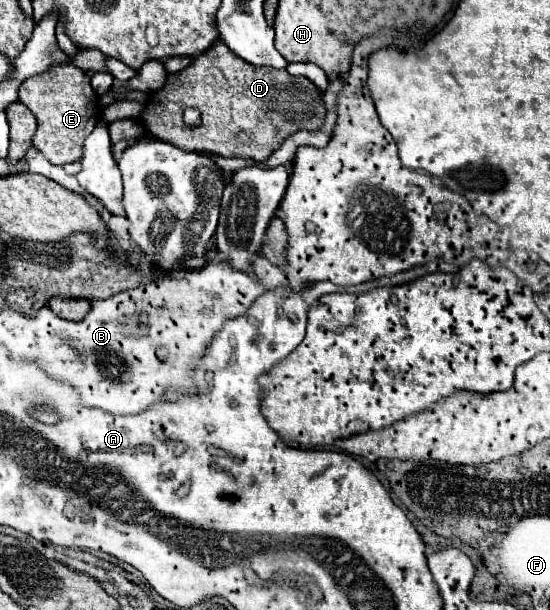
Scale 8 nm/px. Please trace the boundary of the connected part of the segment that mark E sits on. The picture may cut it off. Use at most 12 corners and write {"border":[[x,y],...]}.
{"border":[[53,65],[25,79],[33,145],[53,165],[77,161],[101,119],[91,71]]}

